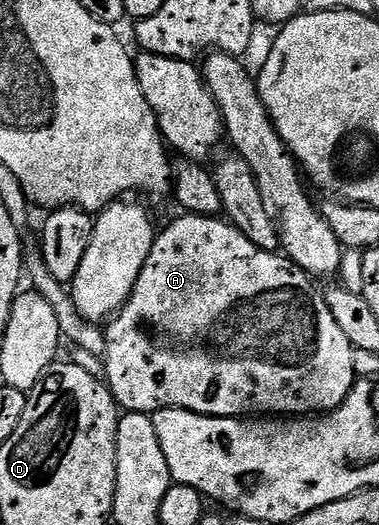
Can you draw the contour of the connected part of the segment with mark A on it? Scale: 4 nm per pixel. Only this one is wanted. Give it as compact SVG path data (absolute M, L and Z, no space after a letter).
M183 213L182 218L170 222L157 231L152 252L136 280L136 288L132 288L132 296L124 303L122 309L109 319L106 332L106 376L105 383L110 388L114 401L123 411L136 414L153 415L156 410L164 408L180 408L191 410L197 414L208 414L212 418L241 418L243 416L321 416L333 412L342 405L343 400L354 387L354 357L356 351L353 344L344 336L340 324L336 324L336 316L328 308L323 291L317 290L315 279L296 265L290 258L281 253L256 248L244 232L240 232L222 216L209 218L199 214Z

